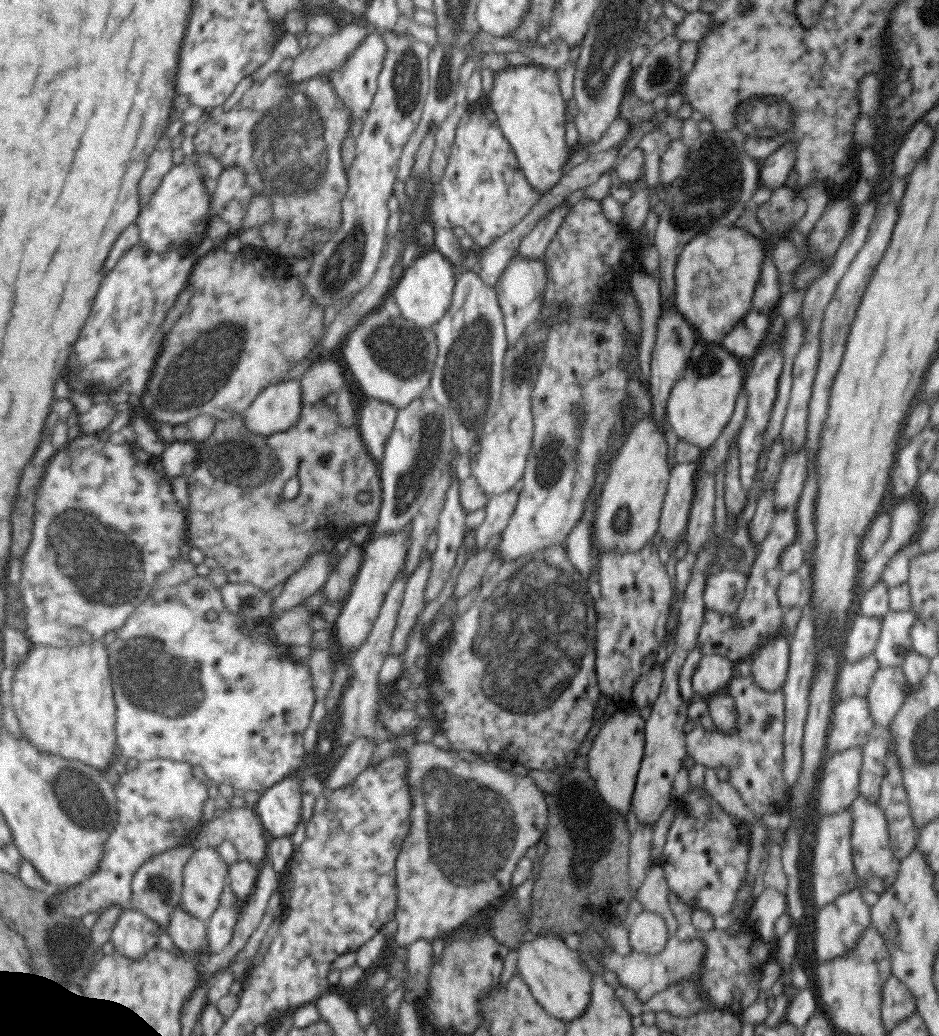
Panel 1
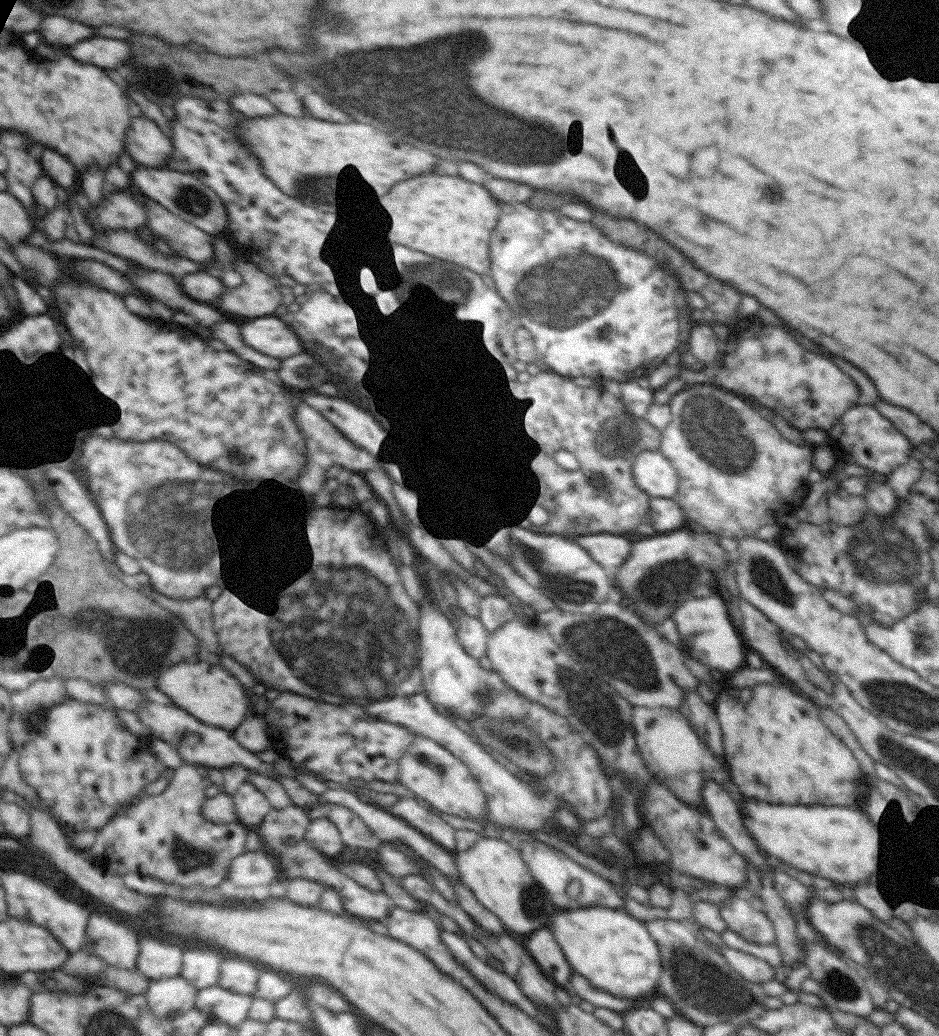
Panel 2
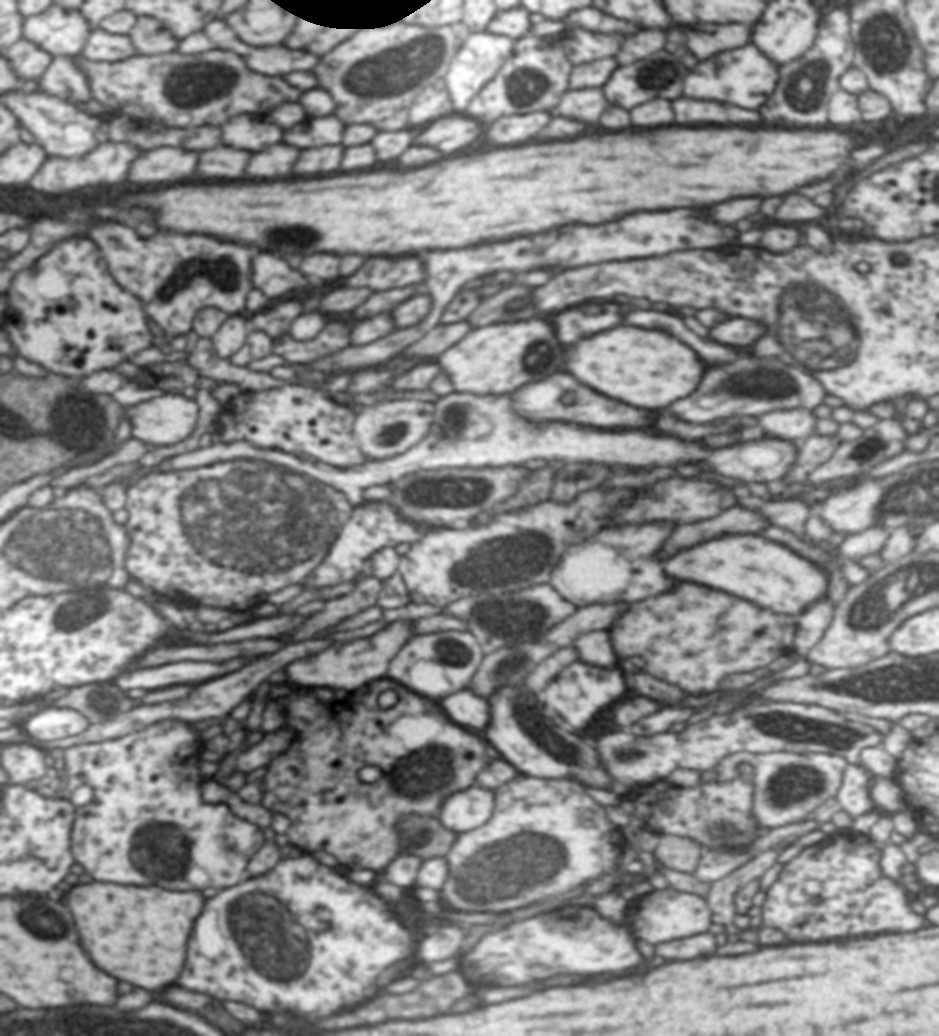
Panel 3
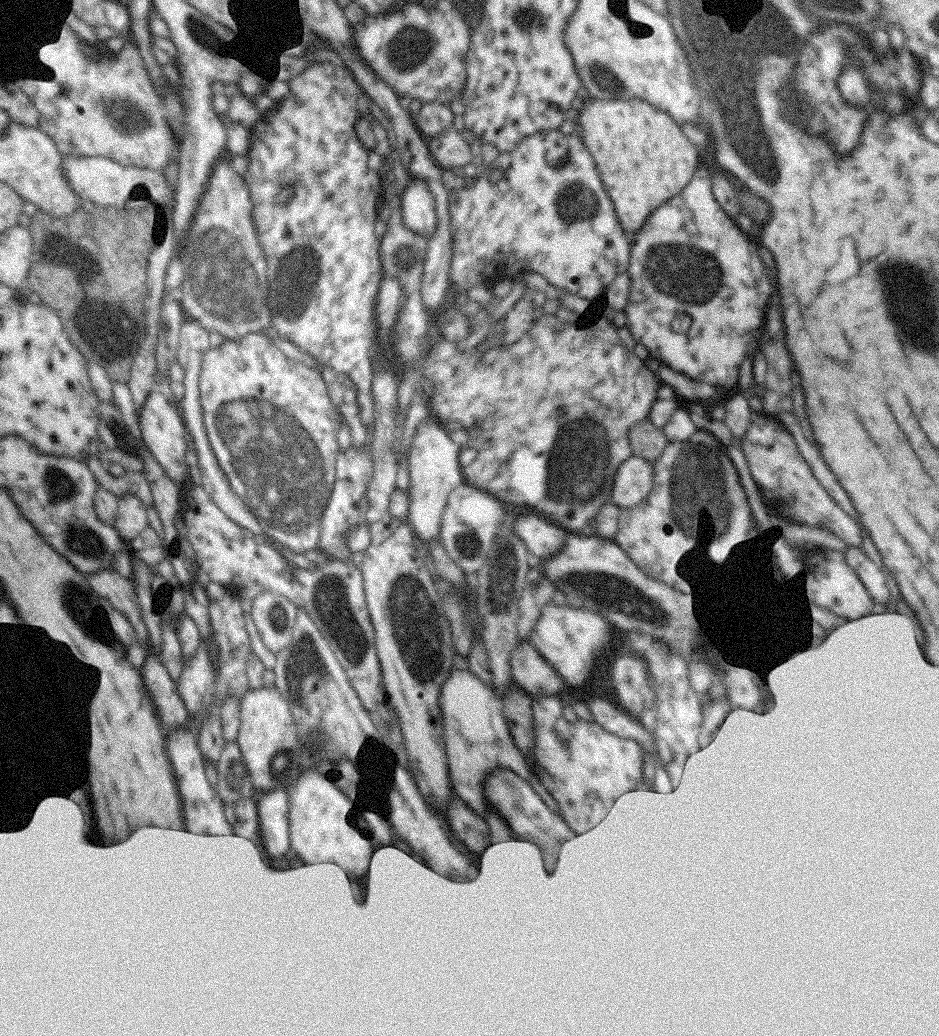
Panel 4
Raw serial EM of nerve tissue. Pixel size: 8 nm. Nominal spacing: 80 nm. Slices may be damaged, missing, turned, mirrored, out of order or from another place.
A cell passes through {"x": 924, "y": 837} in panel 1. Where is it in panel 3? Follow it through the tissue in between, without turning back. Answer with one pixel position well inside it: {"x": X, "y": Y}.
{"x": 60, "y": 72}

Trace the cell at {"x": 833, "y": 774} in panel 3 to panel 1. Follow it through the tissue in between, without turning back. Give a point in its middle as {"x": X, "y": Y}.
{"x": 357, "y": 82}

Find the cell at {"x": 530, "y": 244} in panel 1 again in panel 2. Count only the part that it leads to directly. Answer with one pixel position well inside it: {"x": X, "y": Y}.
{"x": 727, "y": 818}

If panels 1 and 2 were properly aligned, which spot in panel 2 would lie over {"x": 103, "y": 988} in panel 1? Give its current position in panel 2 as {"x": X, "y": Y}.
{"x": 93, "y": 87}

